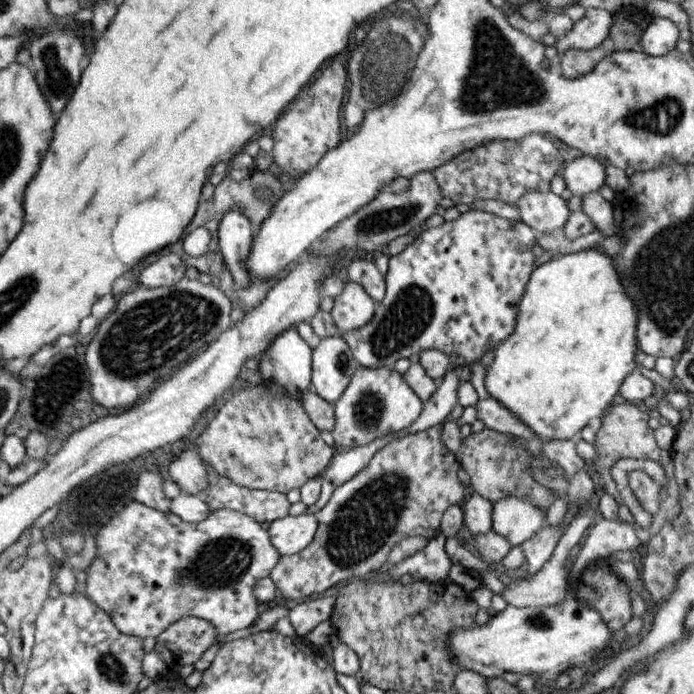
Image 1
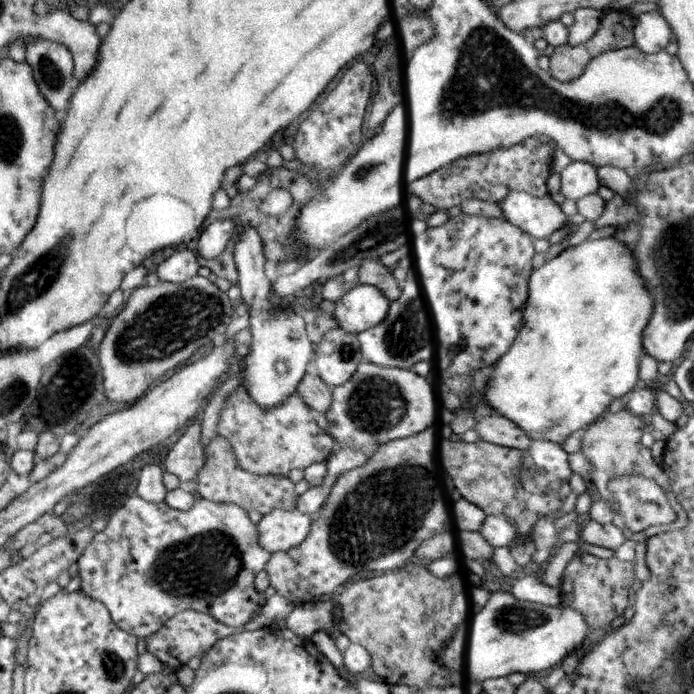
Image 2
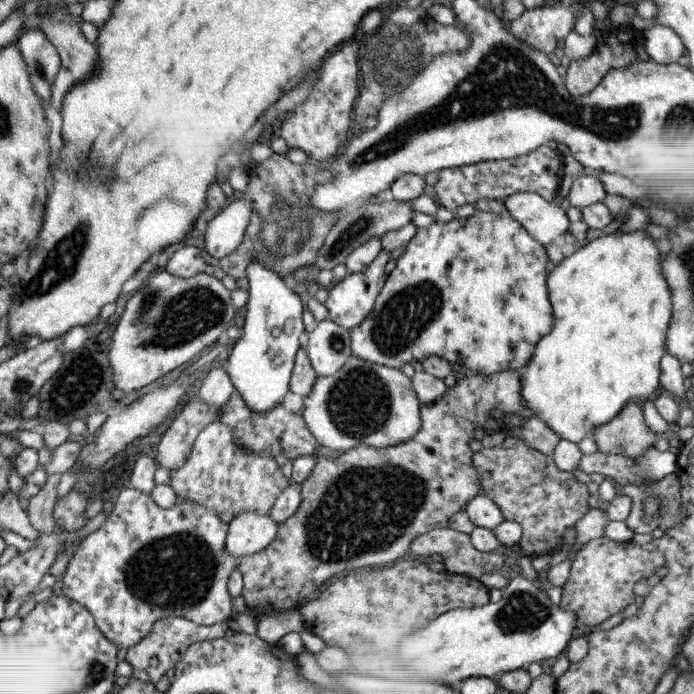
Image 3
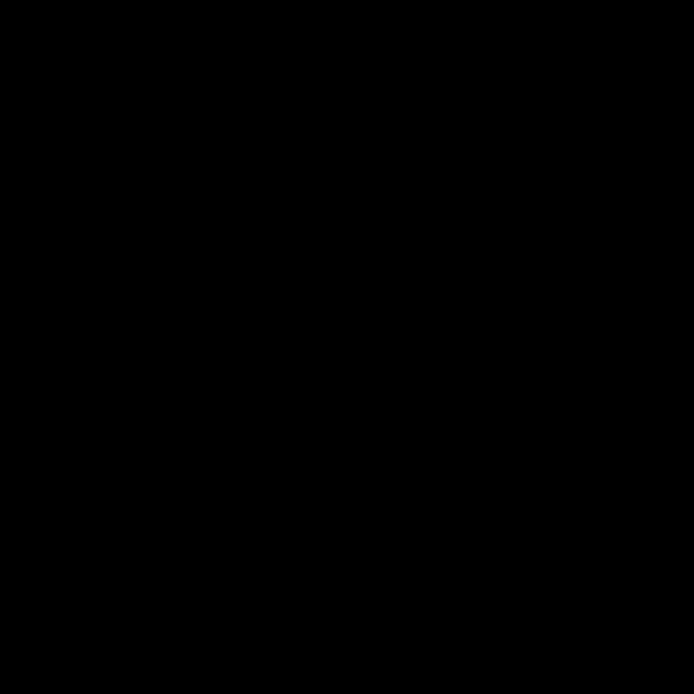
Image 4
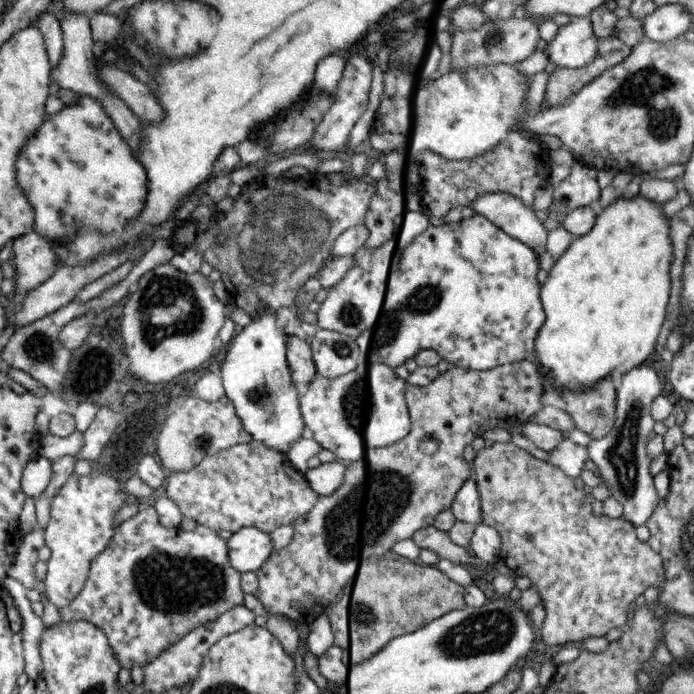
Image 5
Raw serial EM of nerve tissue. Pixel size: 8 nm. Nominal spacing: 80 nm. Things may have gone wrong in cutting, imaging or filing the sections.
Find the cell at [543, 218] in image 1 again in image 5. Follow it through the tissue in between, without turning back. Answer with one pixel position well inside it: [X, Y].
[503, 210]

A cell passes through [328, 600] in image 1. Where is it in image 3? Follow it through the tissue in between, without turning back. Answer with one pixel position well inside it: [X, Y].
[271, 627]

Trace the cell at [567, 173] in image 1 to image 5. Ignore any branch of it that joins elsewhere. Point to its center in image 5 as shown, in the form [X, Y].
[580, 189]

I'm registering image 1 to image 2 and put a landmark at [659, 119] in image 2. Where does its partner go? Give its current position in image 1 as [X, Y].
[667, 119]

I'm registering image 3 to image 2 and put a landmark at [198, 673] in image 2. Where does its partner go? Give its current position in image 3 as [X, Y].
[176, 676]

